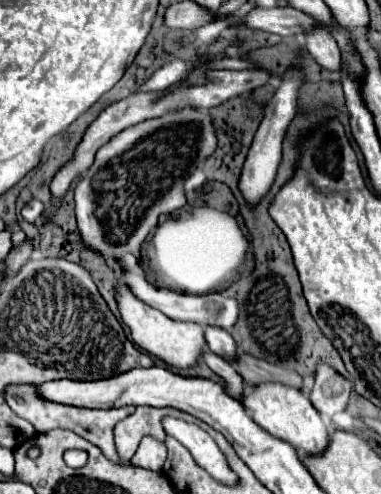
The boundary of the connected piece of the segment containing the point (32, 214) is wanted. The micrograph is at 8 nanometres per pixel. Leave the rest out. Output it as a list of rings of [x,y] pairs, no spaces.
[[[32,199],[24,209],[22,209],[22,215],[24,215],[24,219],[26,221],[30,221],[30,223],[34,223],[38,217],[40,217],[40,213],[44,211],[44,205],[42,205],[42,201],[38,201],[38,199]]]

